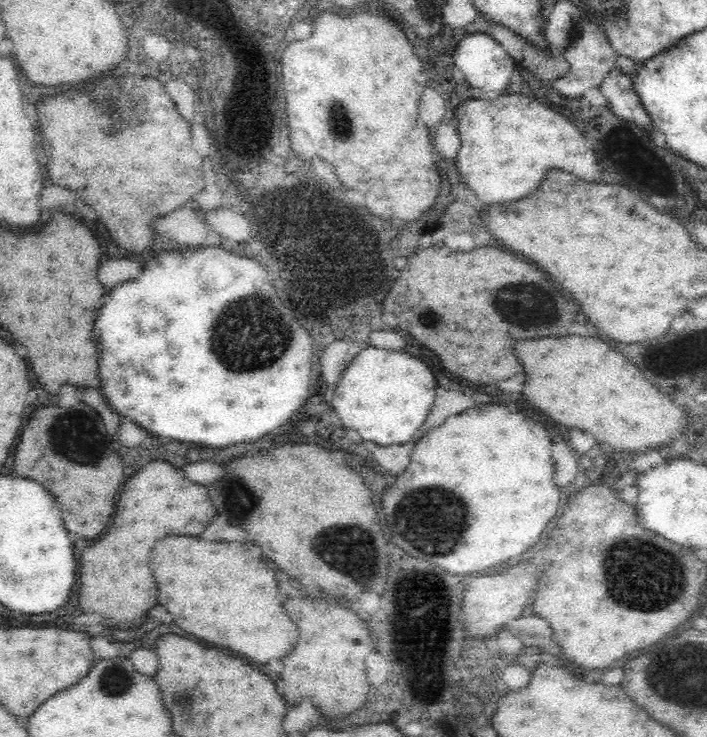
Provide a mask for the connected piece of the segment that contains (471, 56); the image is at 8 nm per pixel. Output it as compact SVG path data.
M471 28L468 34L458 40L453 52L454 66L463 73L463 81L467 82L468 86L498 95L506 91L512 70L514 70L512 66L514 58L492 36L488 36L486 32L476 32Z

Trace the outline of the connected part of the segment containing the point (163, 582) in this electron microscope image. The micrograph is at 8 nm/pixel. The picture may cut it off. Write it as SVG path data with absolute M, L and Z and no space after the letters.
M180 534L166 536L150 550L150 570L160 592L158 604L164 606L184 630L202 640L228 646L230 650L236 650L260 664L270 658L280 658L286 650L290 650L290 646L294 646L294 638L298 638L298 634L294 622L290 622L286 610L280 606L275 568L268 561L264 564L258 558L260 555L256 550L240 542L208 542L200 536Z

